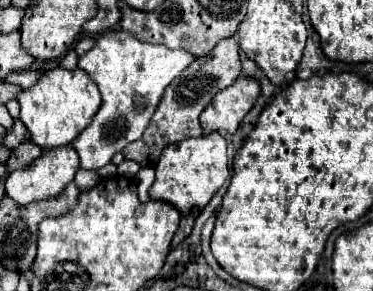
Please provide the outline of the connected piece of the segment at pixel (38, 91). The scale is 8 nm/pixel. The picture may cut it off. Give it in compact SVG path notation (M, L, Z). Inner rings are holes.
M52 68L46 76L32 88L22 90L18 94L20 102L20 120L26 124L32 142L40 148L58 148L68 146L76 140L76 136L92 122L94 114L100 108L100 92L92 78L80 70L66 70L66 68Z

